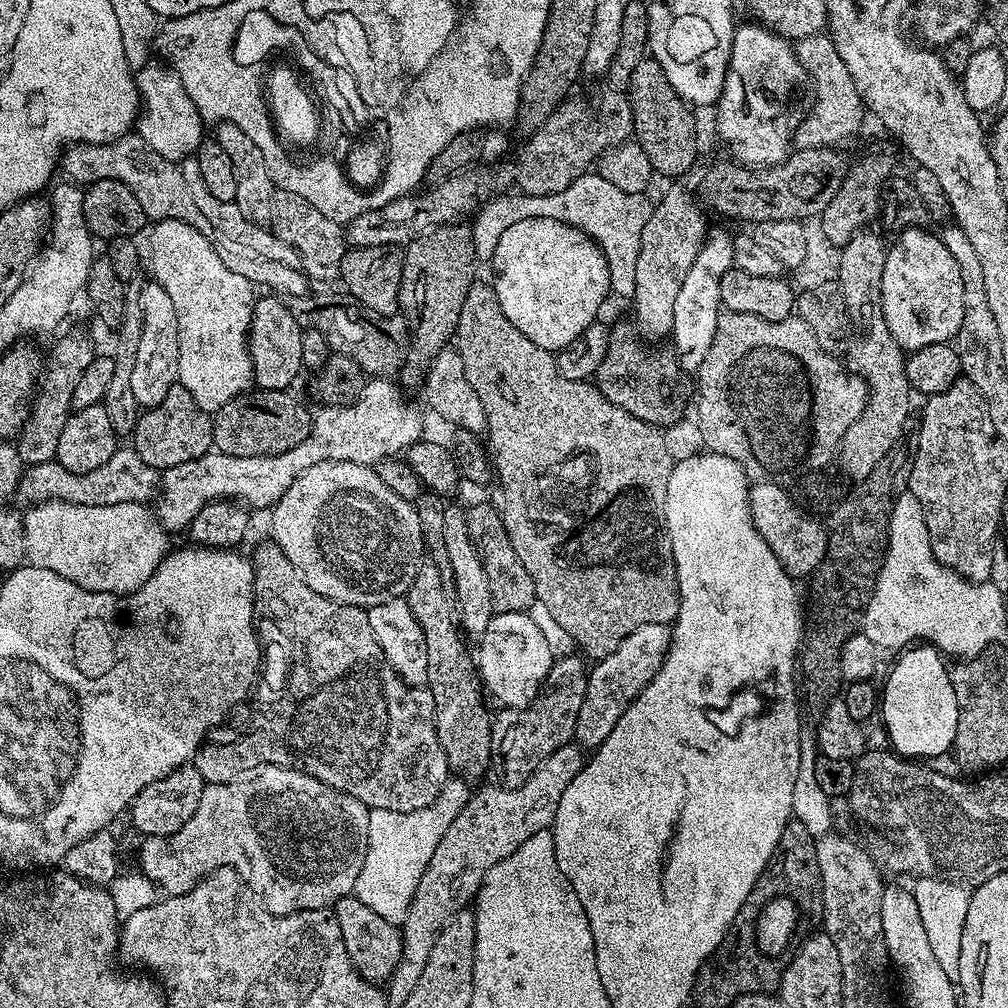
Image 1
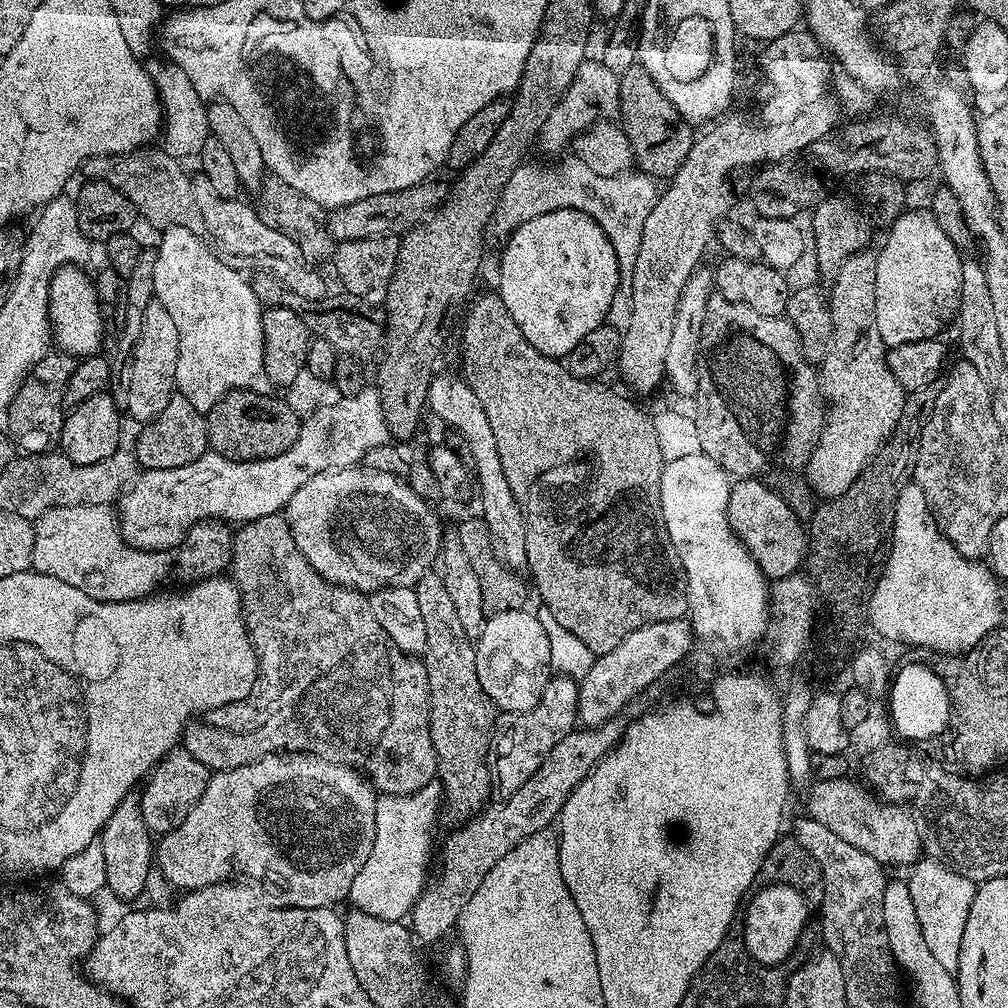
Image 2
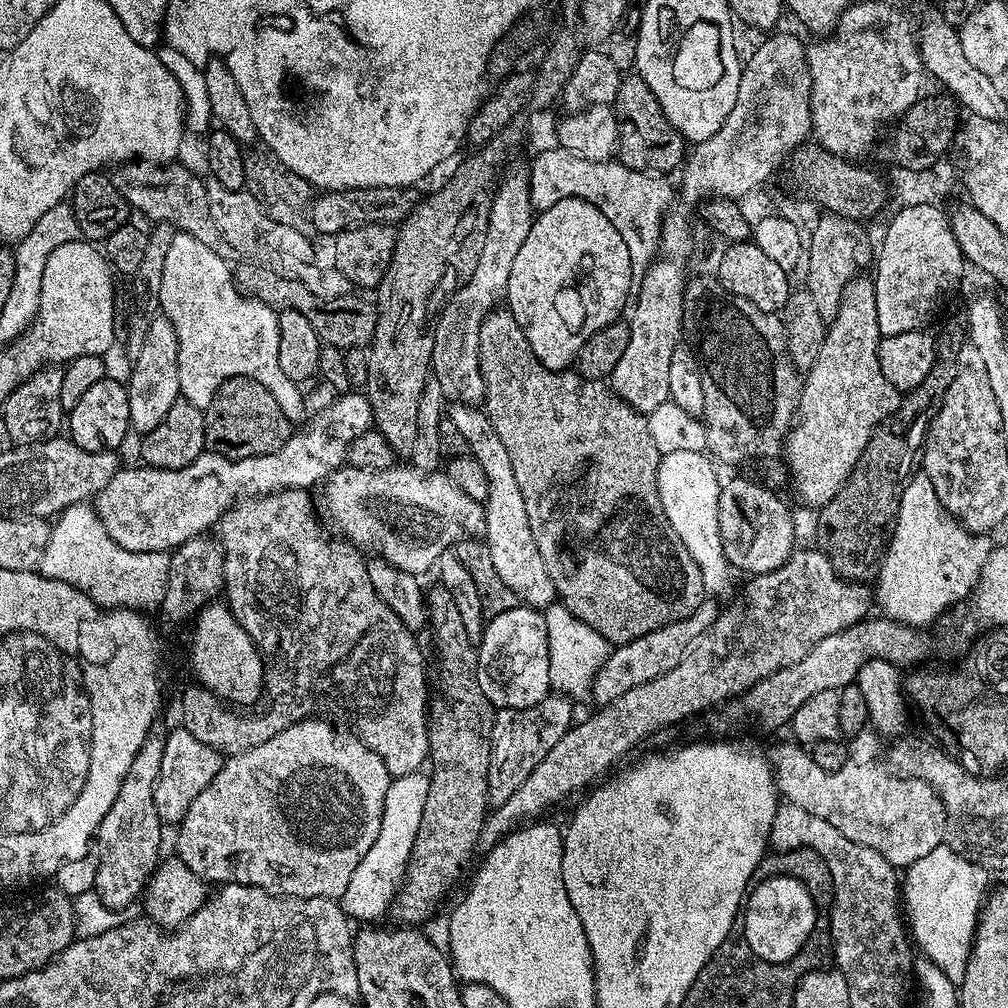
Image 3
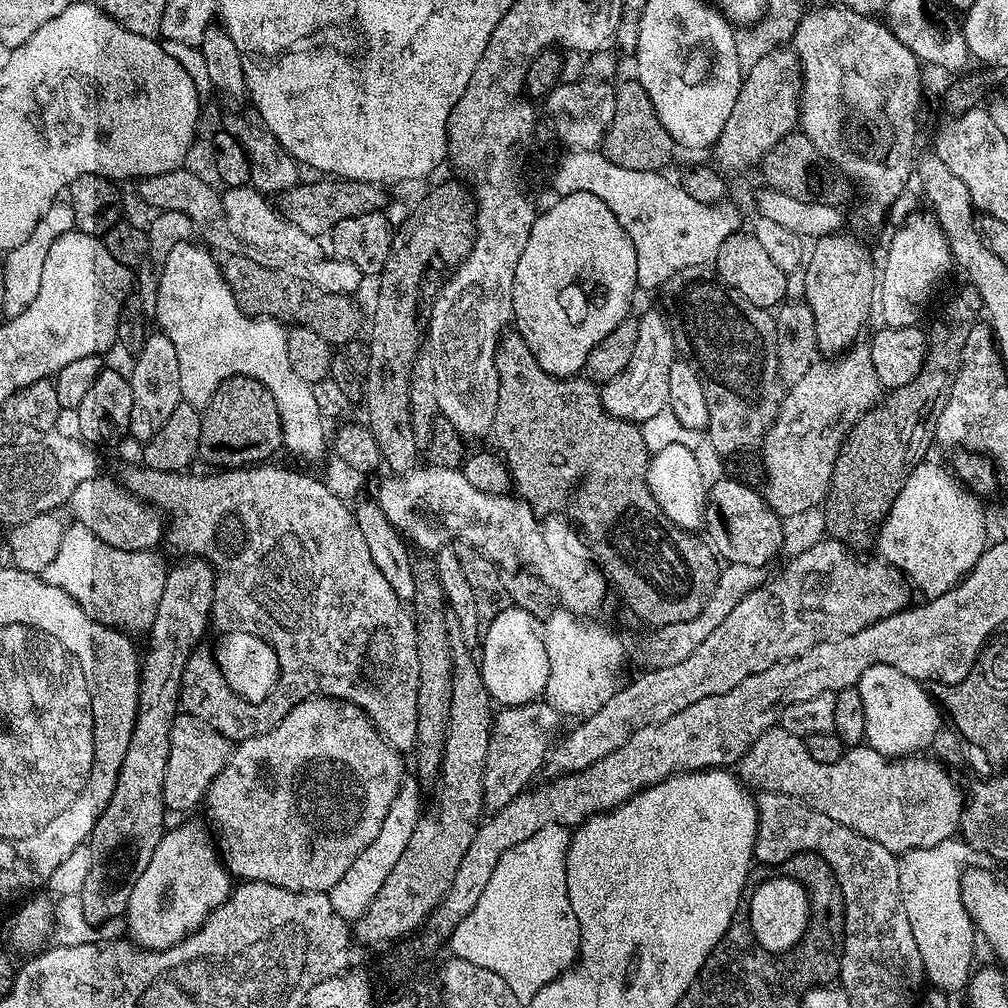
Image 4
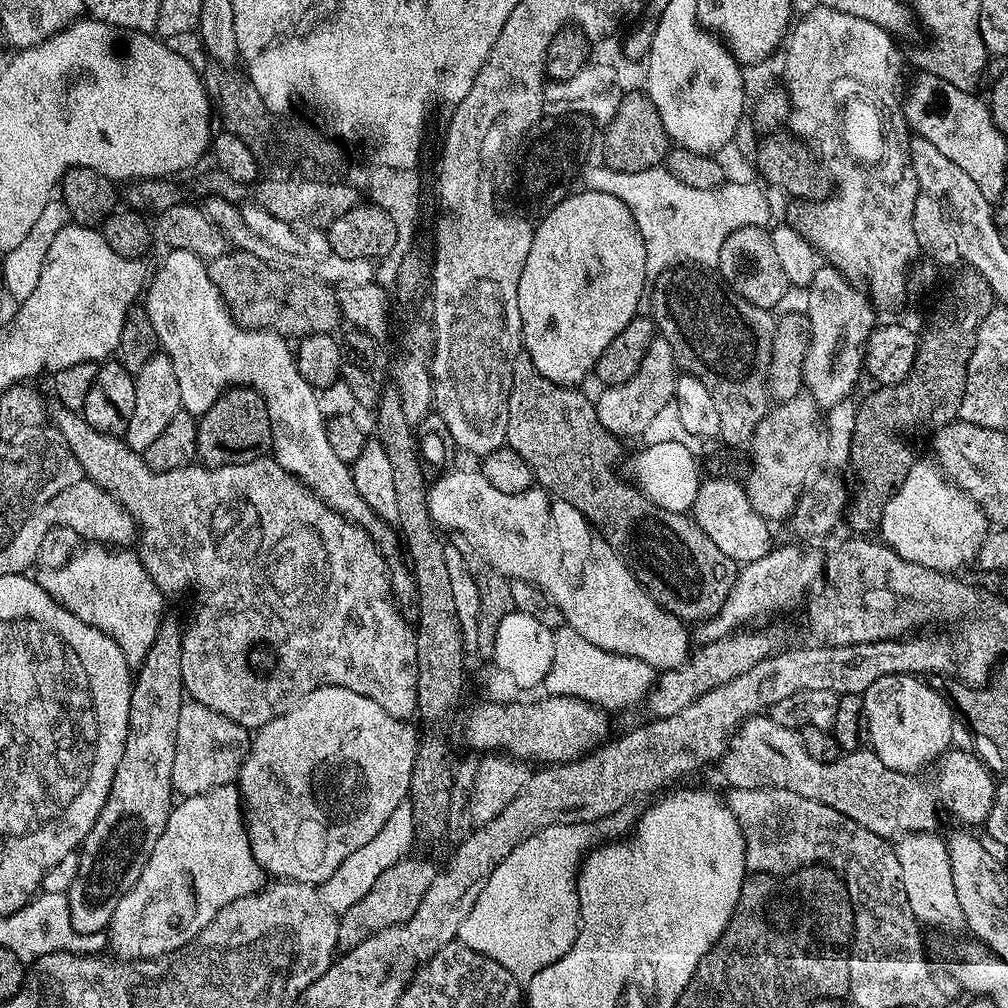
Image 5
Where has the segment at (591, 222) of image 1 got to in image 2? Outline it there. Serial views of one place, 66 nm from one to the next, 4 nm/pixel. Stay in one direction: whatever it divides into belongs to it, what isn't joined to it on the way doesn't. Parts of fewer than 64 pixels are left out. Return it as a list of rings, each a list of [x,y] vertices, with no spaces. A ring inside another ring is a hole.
[[[569,158],[555,168],[552,164],[531,164],[525,162],[518,165],[514,174],[506,182],[500,200],[496,204],[496,212],[492,215],[491,227],[509,233],[522,222],[530,218],[538,218],[538,214],[546,214],[563,208],[573,208],[585,212],[611,238],[617,249],[635,253],[640,245],[642,226],[656,205],[658,195],[657,181],[643,174],[625,174],[607,176],[594,174],[580,160]]]

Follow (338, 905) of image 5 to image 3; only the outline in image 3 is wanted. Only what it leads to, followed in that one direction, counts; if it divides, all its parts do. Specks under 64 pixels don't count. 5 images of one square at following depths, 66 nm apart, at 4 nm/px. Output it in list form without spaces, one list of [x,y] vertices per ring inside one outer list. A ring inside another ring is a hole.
[[[423,771],[411,772],[393,779],[384,795],[382,826],[378,830],[378,838],[374,838],[374,846],[370,846],[370,850],[366,850],[366,855],[362,857],[362,862],[358,862],[354,875],[346,885],[346,894],[339,898],[338,904],[339,907],[344,907],[345,917],[353,916],[356,920],[364,920],[360,922],[376,922],[379,921],[376,920],[379,916],[389,915],[398,887],[396,852],[403,853],[414,846],[416,831],[418,826],[422,826],[422,809],[426,807],[426,794],[430,794],[430,779]]]

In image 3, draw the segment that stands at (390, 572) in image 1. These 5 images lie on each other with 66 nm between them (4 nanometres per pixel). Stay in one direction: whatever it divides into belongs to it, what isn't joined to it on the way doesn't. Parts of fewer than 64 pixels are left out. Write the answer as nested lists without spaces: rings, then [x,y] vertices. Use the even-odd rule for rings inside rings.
[[[345,466],[328,477],[324,488],[324,508],[328,516],[345,532],[353,545],[372,544],[377,540],[384,551],[383,559],[404,572],[421,574],[444,551],[465,538],[480,538],[484,533],[484,506],[470,498],[443,471],[419,472],[411,466],[393,466],[388,469],[358,469]]]

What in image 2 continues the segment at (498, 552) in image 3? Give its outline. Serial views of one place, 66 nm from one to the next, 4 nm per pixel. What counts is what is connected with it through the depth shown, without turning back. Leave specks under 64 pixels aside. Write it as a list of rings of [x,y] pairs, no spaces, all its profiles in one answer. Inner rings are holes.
[[[443,372],[433,376],[430,382],[427,411],[433,412],[442,423],[449,424],[453,428],[453,433],[466,438],[466,446],[470,446],[470,461],[474,465],[474,484],[478,492],[480,488],[480,504],[484,507],[482,519],[492,532],[492,538],[496,541],[496,547],[504,563],[513,570],[527,569],[524,515],[510,490],[510,482],[506,482],[506,473],[502,470],[502,457],[498,454],[490,418],[486,418],[486,410],[482,402],[478,402],[478,394],[474,394],[463,375],[451,376],[450,373]]]

